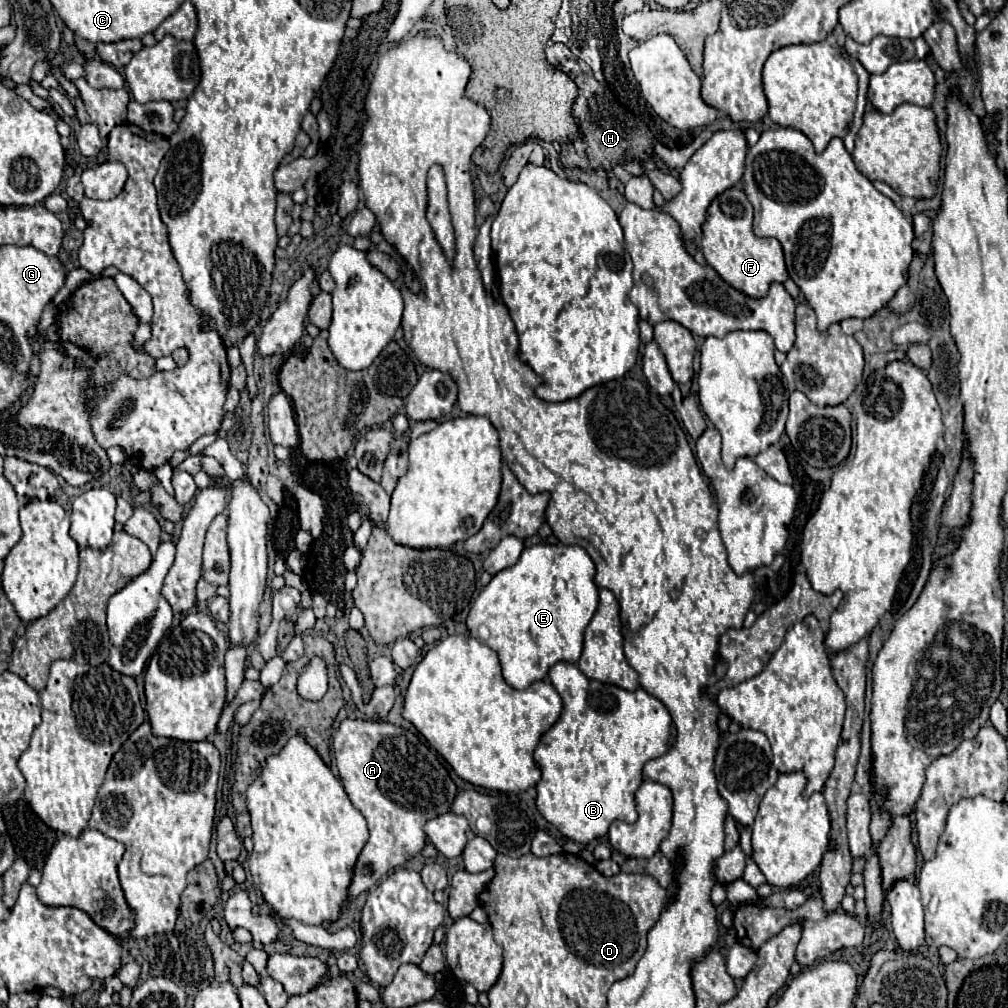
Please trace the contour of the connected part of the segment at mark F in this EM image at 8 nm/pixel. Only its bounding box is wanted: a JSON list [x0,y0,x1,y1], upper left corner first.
[700,188,788,298]

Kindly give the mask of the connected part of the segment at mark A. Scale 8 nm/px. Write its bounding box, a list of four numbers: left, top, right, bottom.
[332,718,456,908]

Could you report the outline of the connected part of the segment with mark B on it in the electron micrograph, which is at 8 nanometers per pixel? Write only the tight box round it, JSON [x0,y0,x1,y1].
[534,662,672,844]

